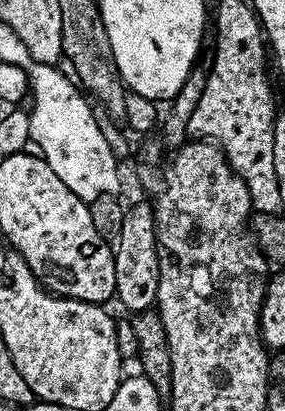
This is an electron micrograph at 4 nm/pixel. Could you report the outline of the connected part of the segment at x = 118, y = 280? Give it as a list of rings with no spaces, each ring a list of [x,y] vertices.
[[[148,202],[129,207],[123,217],[122,228],[115,238],[115,299],[129,310],[140,313],[156,304],[159,291],[159,253],[155,237],[155,217]]]

